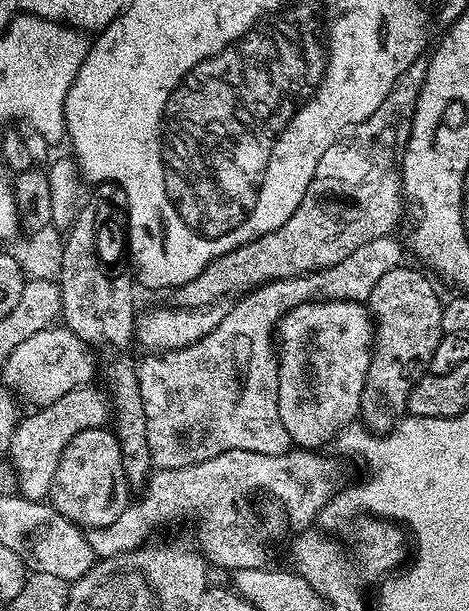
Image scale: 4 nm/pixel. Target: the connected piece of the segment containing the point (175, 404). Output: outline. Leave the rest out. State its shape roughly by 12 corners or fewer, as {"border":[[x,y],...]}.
{"border":[[376,237],[245,292],[200,341],[137,369],[151,464],[291,450],[278,322],[366,303],[403,263]]}

